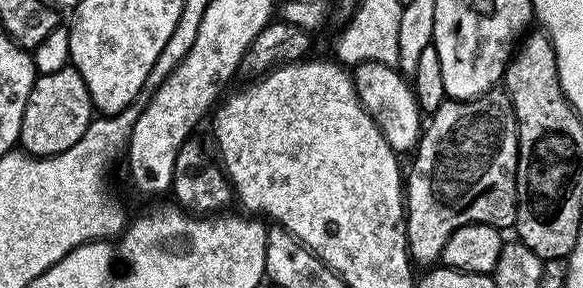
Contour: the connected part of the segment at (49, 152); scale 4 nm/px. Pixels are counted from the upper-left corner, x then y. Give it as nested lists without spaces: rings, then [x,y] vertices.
[[[69,64],[58,72],[39,75],[30,88],[26,112],[22,112],[19,149],[33,158],[53,158],[66,152],[66,148],[74,148],[74,144],[86,136],[86,128],[93,117],[94,107],[86,80],[82,80],[75,66]]]

